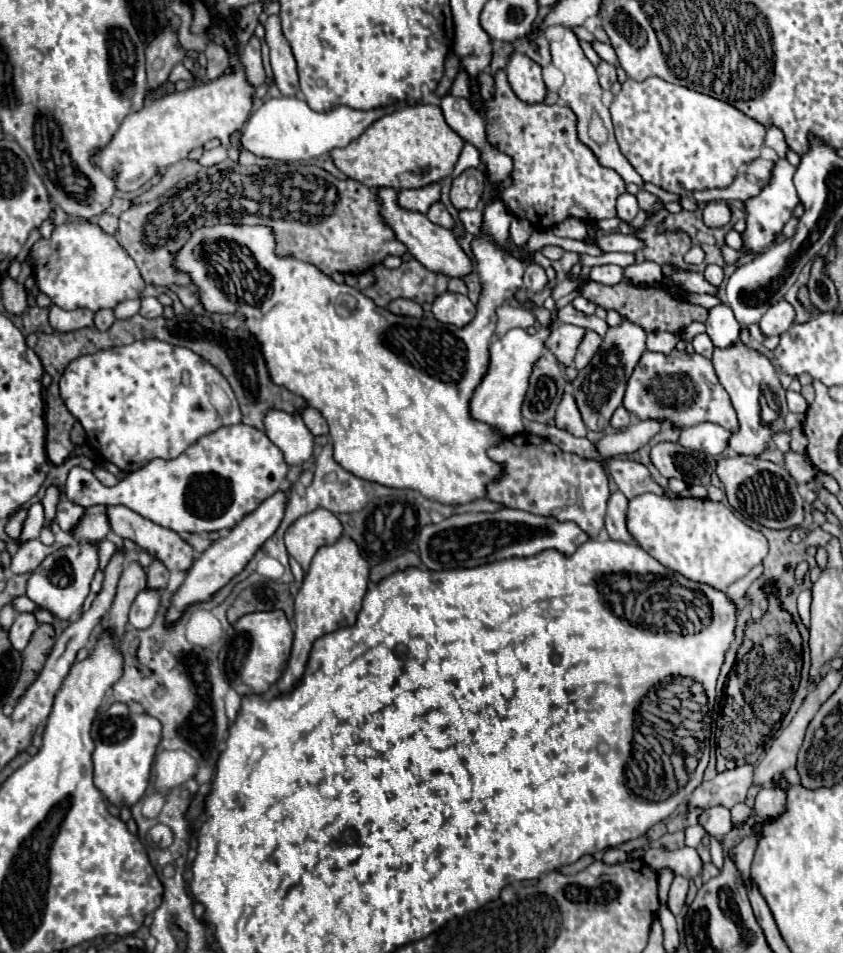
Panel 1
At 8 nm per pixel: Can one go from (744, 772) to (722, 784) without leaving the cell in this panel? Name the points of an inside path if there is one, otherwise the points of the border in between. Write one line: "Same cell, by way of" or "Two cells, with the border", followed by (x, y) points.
Same cell, by way of (733, 777)

